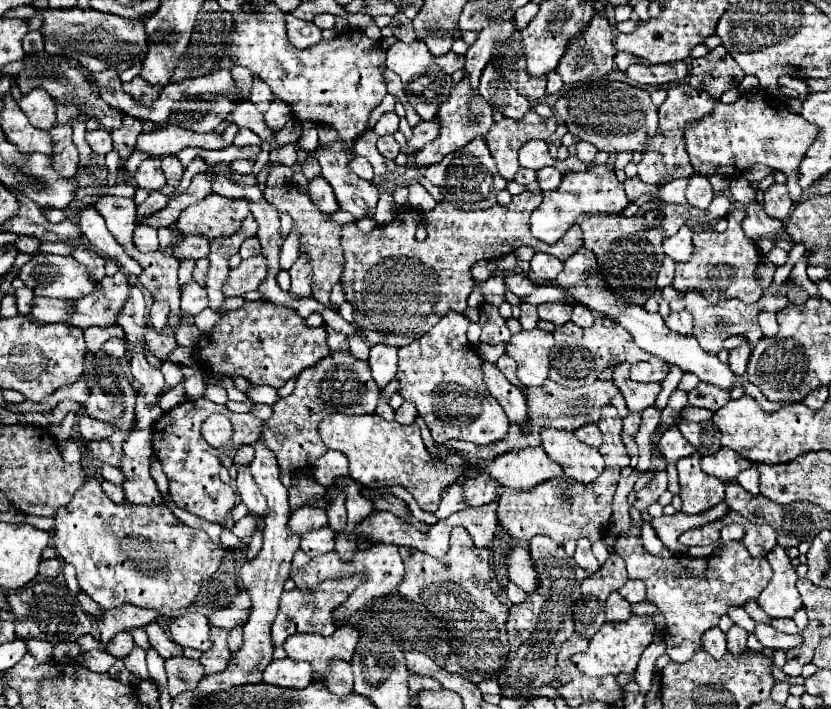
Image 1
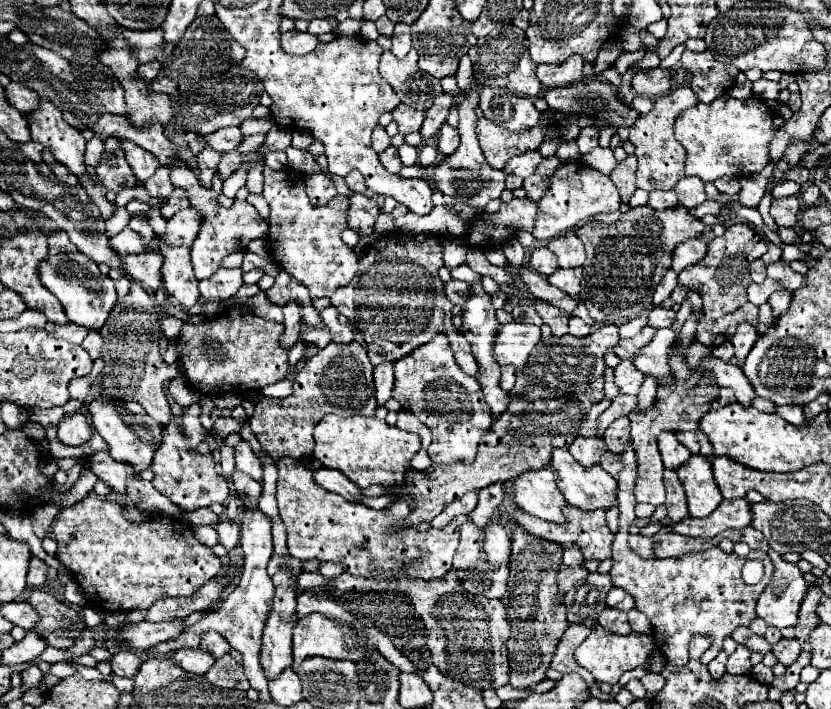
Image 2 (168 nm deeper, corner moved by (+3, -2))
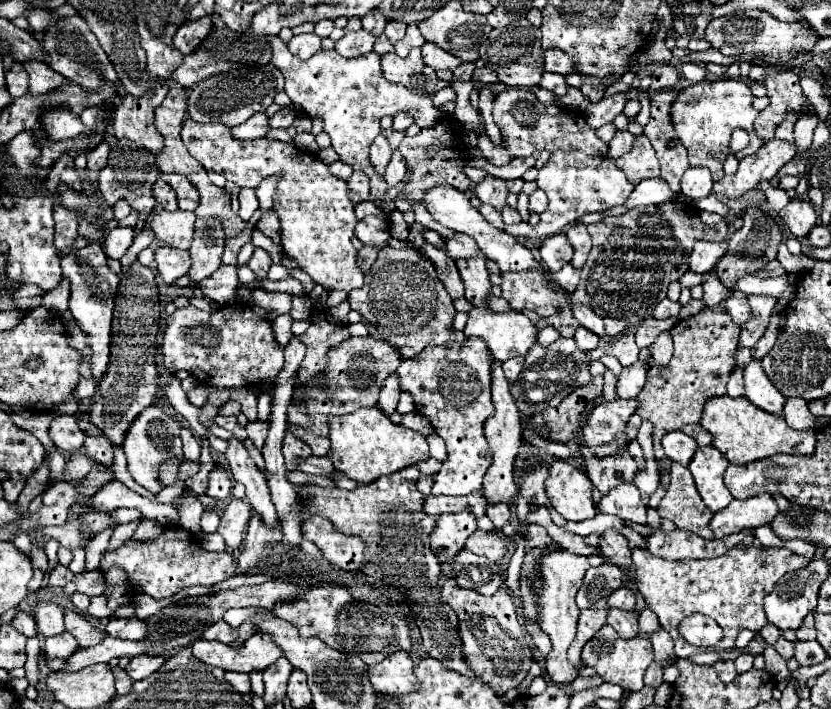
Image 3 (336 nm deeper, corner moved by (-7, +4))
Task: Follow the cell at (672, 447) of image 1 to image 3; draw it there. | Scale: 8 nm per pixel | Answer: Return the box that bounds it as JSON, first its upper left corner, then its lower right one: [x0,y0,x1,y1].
[663,432,697,466]

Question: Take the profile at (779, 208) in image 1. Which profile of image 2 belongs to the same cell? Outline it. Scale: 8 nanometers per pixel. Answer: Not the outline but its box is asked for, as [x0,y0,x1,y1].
[771,196,801,228]

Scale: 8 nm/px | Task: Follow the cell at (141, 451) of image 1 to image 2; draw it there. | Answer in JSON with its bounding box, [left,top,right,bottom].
[87,452,129,494]

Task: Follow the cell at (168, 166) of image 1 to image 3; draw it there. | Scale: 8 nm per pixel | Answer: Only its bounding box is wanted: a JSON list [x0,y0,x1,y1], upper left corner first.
[153,174,177,210]

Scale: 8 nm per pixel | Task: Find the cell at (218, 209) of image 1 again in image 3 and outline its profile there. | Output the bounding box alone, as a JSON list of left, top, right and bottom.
[149,210,195,250]

